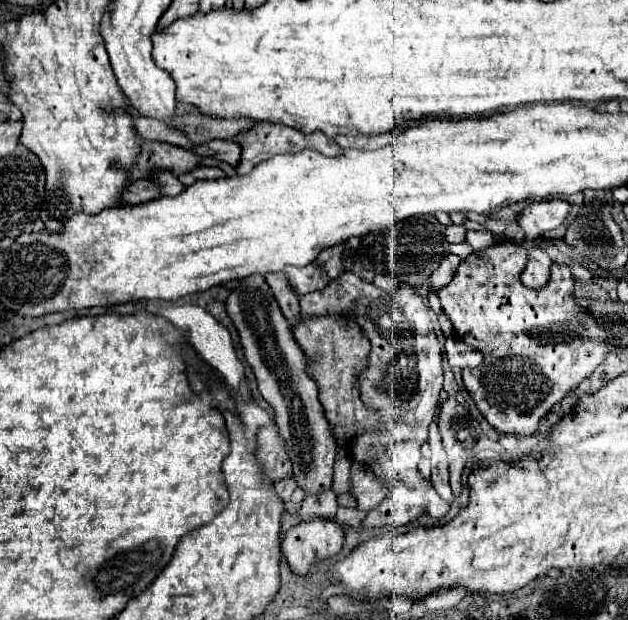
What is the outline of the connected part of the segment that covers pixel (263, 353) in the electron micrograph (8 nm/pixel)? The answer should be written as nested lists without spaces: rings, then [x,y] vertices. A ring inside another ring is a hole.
[[[252,274],[240,280],[240,284],[226,300],[226,312],[238,328],[244,356],[258,380],[258,390],[274,408],[280,438],[286,442],[286,450],[294,466],[294,480],[298,486],[302,486],[304,494],[320,494],[322,490],[330,490],[336,462],[336,442],[322,414],[318,388],[314,380],[304,372],[304,354],[294,342],[290,324],[282,316],[280,306],[264,276]]]

